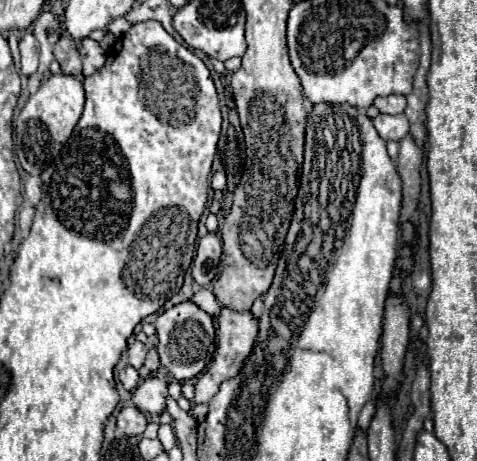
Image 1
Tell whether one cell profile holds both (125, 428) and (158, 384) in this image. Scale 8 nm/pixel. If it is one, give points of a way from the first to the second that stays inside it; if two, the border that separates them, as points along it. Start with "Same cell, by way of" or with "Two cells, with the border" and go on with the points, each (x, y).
Two cells, with the border (129, 403), (138, 408), (140, 412), (143, 412), (148, 416)

